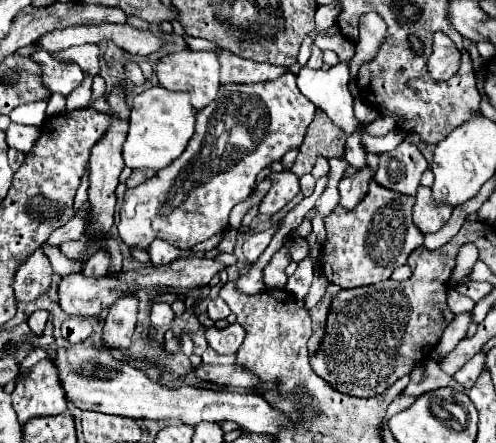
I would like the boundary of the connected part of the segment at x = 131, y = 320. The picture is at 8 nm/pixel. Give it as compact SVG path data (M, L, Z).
M133 292L123 294L109 306L109 314L105 318L105 328L103 328L103 338L111 346L127 346L129 336L135 330L137 324L137 296Z

